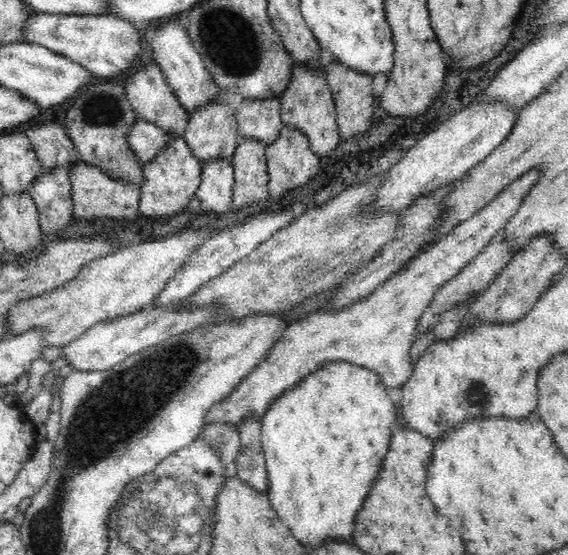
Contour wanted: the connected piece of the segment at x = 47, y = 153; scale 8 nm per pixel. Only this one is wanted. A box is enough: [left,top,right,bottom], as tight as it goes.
[23,122,80,169]

